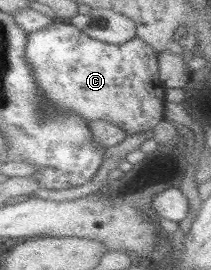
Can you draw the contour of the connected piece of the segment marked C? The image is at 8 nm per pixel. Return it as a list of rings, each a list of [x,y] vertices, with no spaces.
[[[50,22],[40,30],[26,34],[24,59],[34,75],[34,83],[44,92],[44,98],[50,98],[55,106],[64,108],[70,114],[82,116],[83,122],[104,120],[118,126],[128,135],[138,135],[157,126],[164,118],[164,84],[160,80],[157,64],[158,53],[134,36],[122,44],[110,44],[90,38],[70,23]]]

